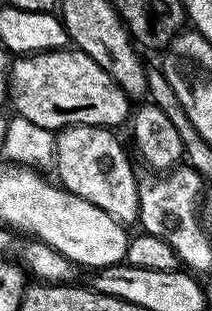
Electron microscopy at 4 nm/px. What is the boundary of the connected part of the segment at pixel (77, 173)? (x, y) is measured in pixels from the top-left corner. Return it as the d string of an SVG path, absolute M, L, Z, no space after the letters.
M81 124L59 129L55 133L54 172L60 175L59 183L65 190L98 206L98 210L106 210L120 224L131 226L140 219L140 190L136 172L116 135L111 128Z

